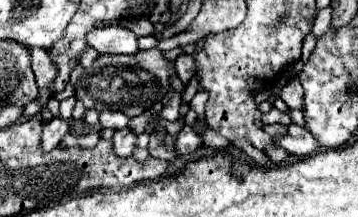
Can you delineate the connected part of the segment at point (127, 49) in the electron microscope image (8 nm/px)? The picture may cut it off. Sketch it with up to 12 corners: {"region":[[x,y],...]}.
{"region":[[121,25],[91,31],[99,53],[137,53],[139,37]]}

